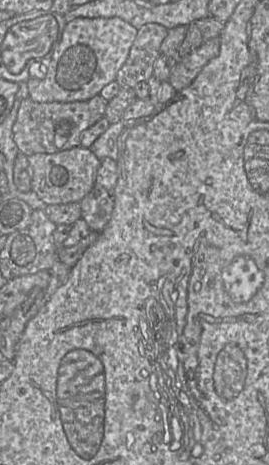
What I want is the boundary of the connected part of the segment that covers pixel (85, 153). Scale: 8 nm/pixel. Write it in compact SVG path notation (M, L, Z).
M81 145L57 153L35 153L28 157L32 168L31 190L47 205L80 202L96 184L101 160Z

